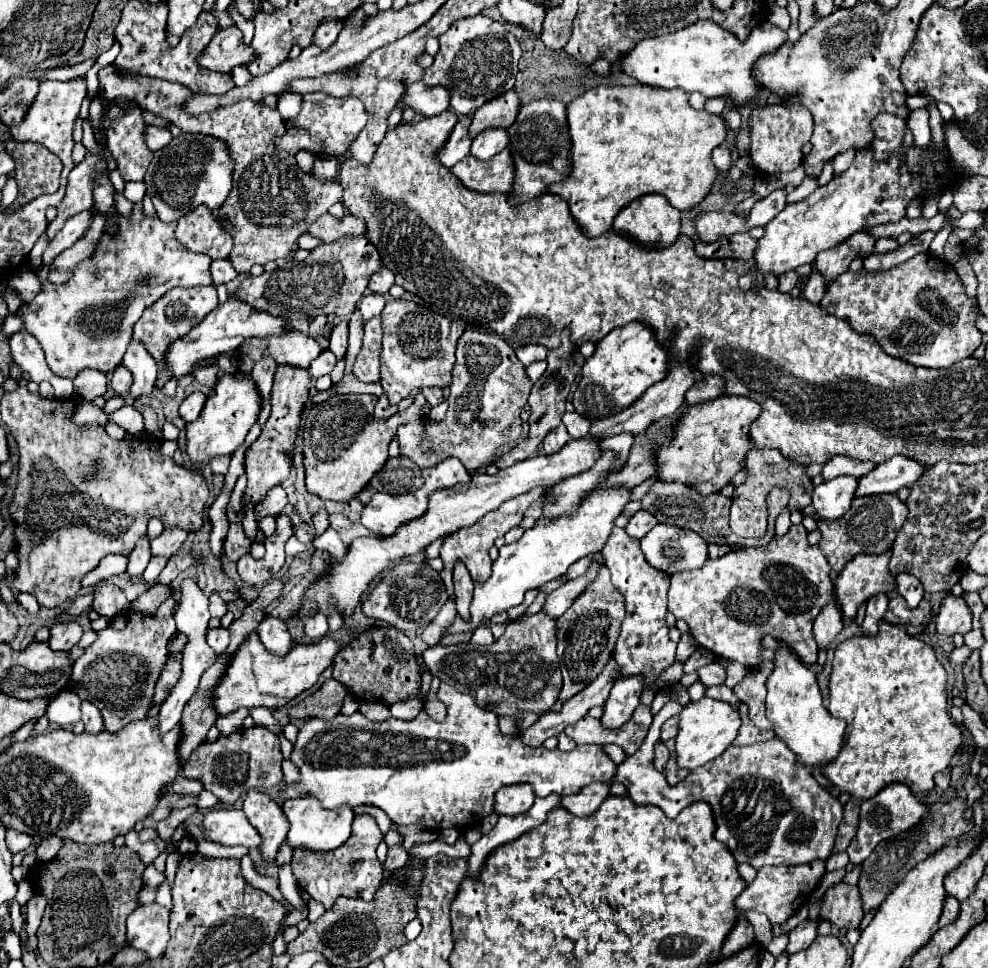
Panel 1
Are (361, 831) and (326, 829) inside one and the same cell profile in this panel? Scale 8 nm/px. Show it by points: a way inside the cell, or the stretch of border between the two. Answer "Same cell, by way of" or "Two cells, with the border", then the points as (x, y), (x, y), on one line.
Two cells, with the border (294, 848), (305, 847), (307, 851), (314, 852), (329, 852), (339, 848), (350, 838), (355, 817)

